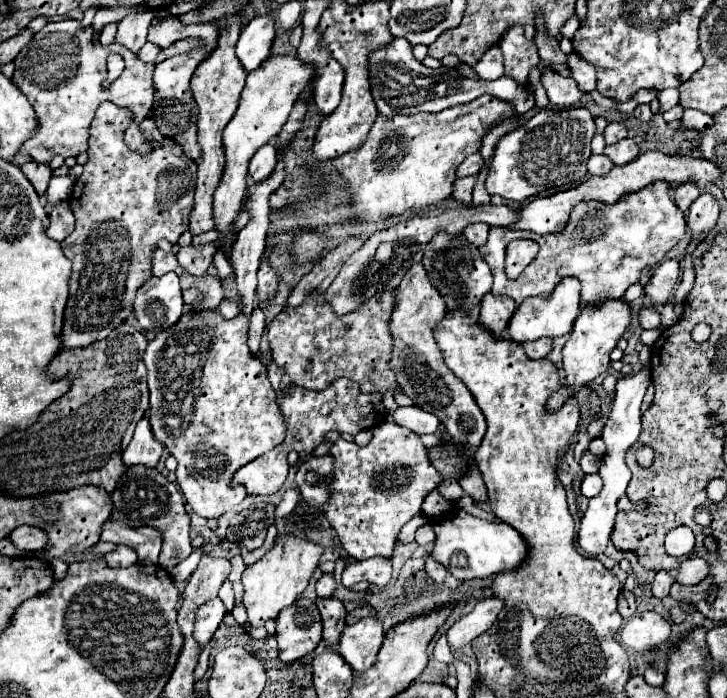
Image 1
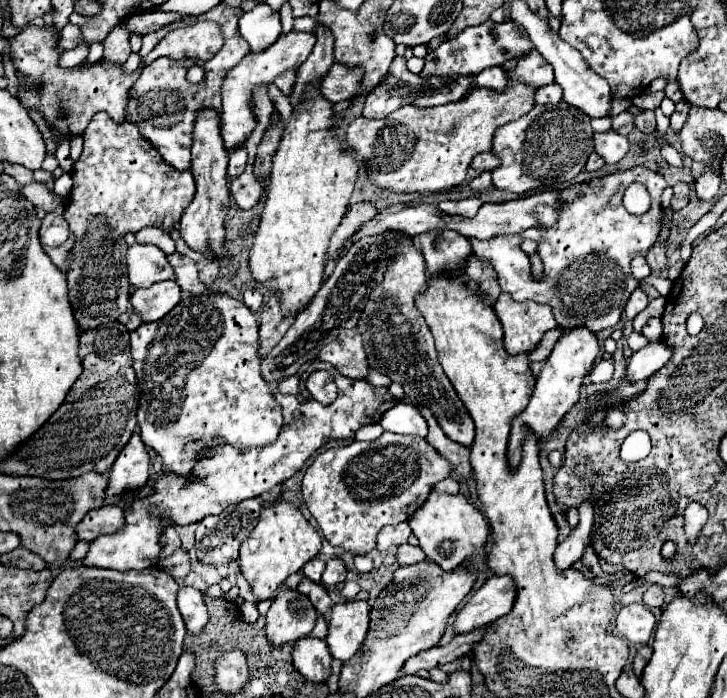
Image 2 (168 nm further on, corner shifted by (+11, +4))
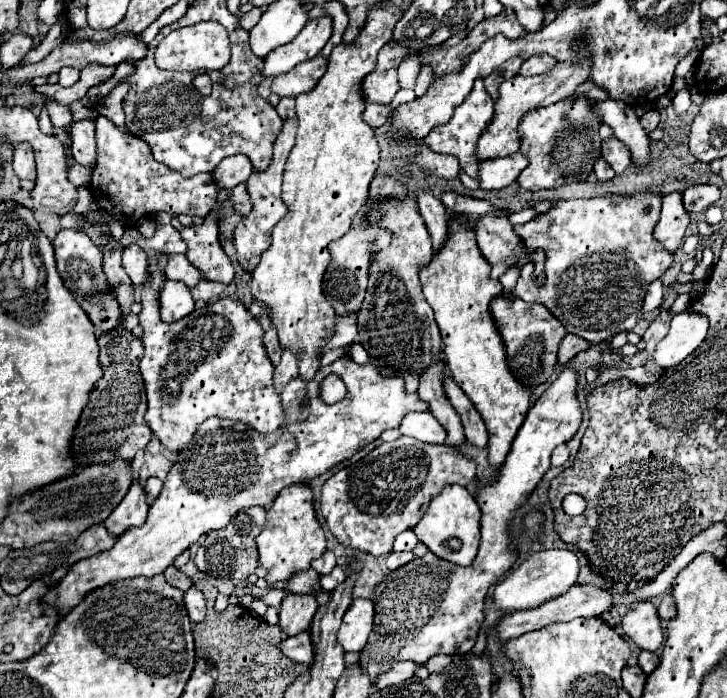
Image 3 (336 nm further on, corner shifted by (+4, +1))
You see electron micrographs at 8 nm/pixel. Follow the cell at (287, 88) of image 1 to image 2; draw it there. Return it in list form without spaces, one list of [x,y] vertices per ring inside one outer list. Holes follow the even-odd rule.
[[[289,31],[283,33],[271,47],[257,51],[257,53],[247,53],[225,77],[221,95],[223,95],[223,117],[221,117],[221,137],[225,143],[227,151],[235,151],[245,143],[245,139],[251,135],[251,131],[257,125],[257,119],[251,109],[251,95],[253,89],[259,85],[271,85],[277,75],[289,69],[297,69],[311,53],[315,45],[315,35],[313,33],[303,33],[303,31]]]

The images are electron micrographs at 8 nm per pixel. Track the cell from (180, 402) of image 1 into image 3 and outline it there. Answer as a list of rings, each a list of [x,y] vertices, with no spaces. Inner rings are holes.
[[[172,224],[156,226],[154,236],[150,240],[140,236],[138,244],[150,256],[148,272],[150,272],[151,280],[142,290],[142,312],[138,316],[140,316],[140,324],[144,328],[144,334],[142,334],[144,356],[140,360],[140,370],[142,370],[144,384],[146,384],[146,394],[148,394],[148,410],[146,410],[144,418],[152,430],[154,438],[158,438],[162,442],[162,446],[168,448],[170,452],[180,452],[182,448],[186,448],[192,442],[196,428],[206,418],[212,418],[212,416],[230,418],[234,422],[244,422],[248,428],[252,428],[260,434],[278,430],[284,424],[284,408],[280,404],[280,394],[276,392],[274,382],[272,382],[274,366],[270,364],[264,342],[262,342],[264,330],[262,330],[260,322],[248,312],[248,308],[240,300],[230,300],[230,298],[222,298],[222,300],[210,302],[210,304],[194,310],[184,320],[178,320],[176,326],[162,322],[158,296],[165,274],[157,266],[157,256],[160,253],[184,254],[186,244],[184,244],[180,232],[176,232],[176,228]]]

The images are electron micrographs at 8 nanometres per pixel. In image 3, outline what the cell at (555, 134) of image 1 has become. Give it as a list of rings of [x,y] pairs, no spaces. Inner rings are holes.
[[[560,100],[552,106],[528,112],[520,122],[520,152],[528,158],[528,166],[518,174],[516,182],[524,190],[550,190],[564,184],[586,180],[594,162],[600,158],[598,136],[600,122],[592,116],[588,100]]]

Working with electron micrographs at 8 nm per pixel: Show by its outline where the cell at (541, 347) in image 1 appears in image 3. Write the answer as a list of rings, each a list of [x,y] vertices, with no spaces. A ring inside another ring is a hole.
[[[566,334],[560,342],[560,348],[558,348],[558,366],[556,370],[560,370],[560,366],[568,364],[578,352],[586,350],[590,344],[584,342],[584,338],[578,338],[578,336],[572,336],[572,334]]]

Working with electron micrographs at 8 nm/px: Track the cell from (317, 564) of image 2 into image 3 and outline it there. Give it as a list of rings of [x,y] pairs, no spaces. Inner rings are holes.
[[[326,550],[324,552],[324,556],[320,556],[318,560],[314,560],[312,562],[312,568],[320,574],[320,576],[324,576],[324,574],[328,574],[328,572],[332,572],[332,568],[336,566],[336,558],[334,558],[334,554],[330,552],[330,550]]]

